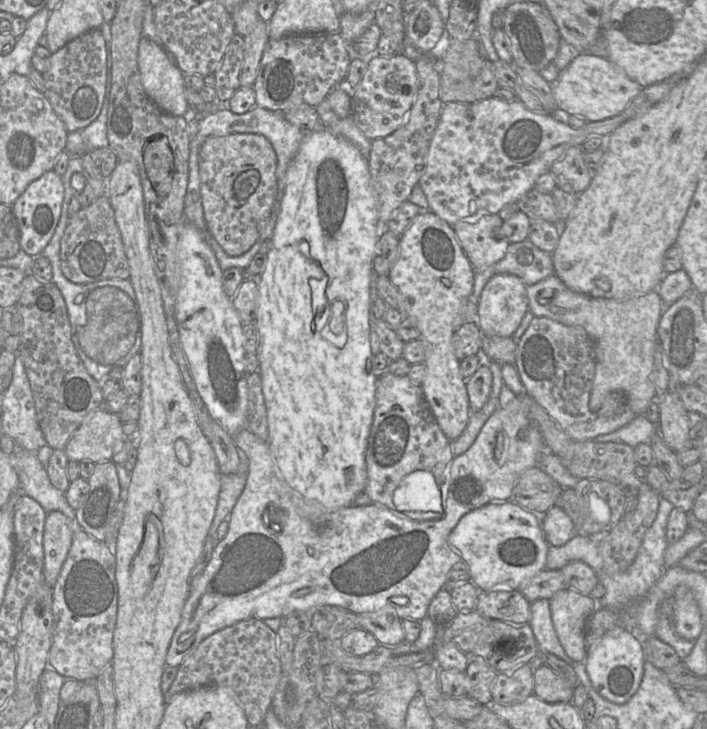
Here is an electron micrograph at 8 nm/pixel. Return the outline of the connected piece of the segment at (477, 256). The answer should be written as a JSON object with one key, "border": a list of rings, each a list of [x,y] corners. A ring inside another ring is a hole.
{"border":[[[498,214],[484,215],[477,221],[460,221],[453,226],[456,237],[473,269],[485,269],[502,260],[510,245],[508,239],[496,239],[494,232],[503,225]]]}

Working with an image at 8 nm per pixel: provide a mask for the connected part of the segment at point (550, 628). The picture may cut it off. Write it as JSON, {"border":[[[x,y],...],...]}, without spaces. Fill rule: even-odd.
{"border":[[[537,599],[531,602],[530,626],[535,636],[539,654],[551,653],[567,664],[573,660],[565,653],[557,637],[550,612],[549,599]]]}

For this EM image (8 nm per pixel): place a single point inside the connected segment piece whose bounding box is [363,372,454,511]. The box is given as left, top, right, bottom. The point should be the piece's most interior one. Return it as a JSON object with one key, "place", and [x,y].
{"place":[404,437]}

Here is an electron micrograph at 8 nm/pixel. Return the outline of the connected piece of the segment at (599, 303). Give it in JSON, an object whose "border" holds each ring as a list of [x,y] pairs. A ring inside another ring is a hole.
{"border":[[[555,274],[542,281],[527,286],[528,310],[535,317],[547,317],[568,326],[584,328],[594,343],[596,365],[595,376],[589,398],[589,409],[598,411],[611,392],[625,395],[628,405],[636,415],[643,415],[650,402],[656,399],[655,388],[651,382],[655,349],[658,344],[658,324],[665,305],[658,289],[623,300],[592,297],[569,289]]]}

